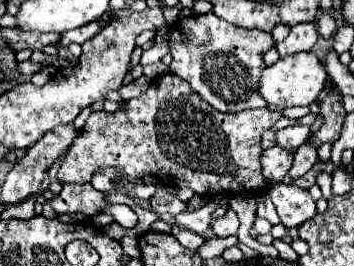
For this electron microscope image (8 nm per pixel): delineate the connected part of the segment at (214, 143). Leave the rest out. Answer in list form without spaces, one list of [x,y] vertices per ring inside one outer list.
[[[174,73],[160,75],[154,79],[146,93],[136,99],[124,101],[124,105],[116,113],[98,111],[92,113],[70,145],[60,169],[60,183],[86,183],[92,173],[102,167],[118,167],[128,177],[146,177],[156,175],[164,185],[170,187],[188,187],[196,195],[214,195],[218,191],[224,193],[252,193],[254,189],[264,189],[268,183],[260,171],[260,137],[266,129],[270,129],[282,115],[278,111],[264,109],[246,109],[240,113],[218,113],[206,101],[198,97],[190,89],[190,85]]]

